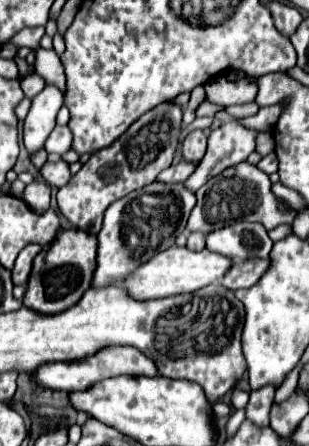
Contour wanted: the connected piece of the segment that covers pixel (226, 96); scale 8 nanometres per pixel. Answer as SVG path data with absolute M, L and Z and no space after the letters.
M224 75L214 77L204 85L206 89L206 99L210 103L228 107L228 105L244 105L256 101L258 89L256 89L256 79L254 77L244 77L240 81L228 81Z

